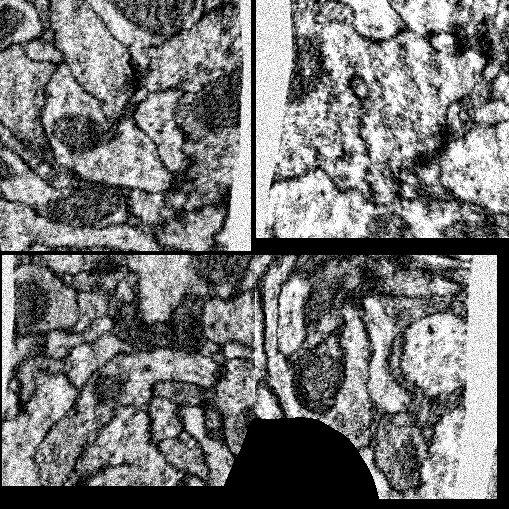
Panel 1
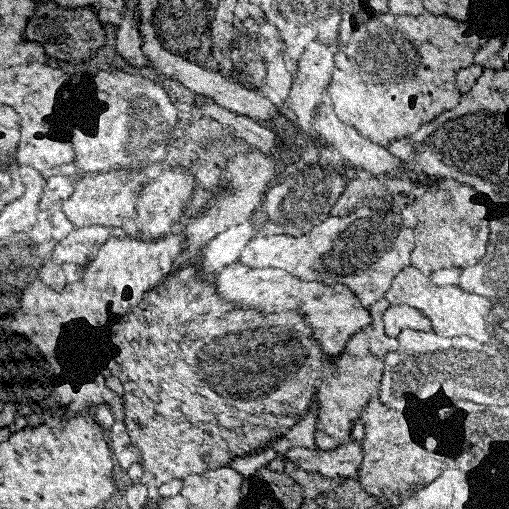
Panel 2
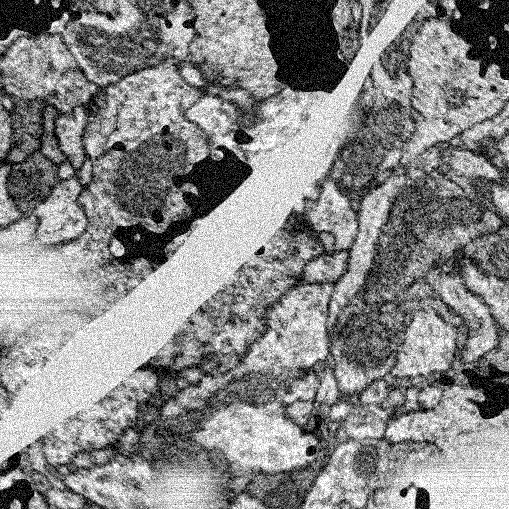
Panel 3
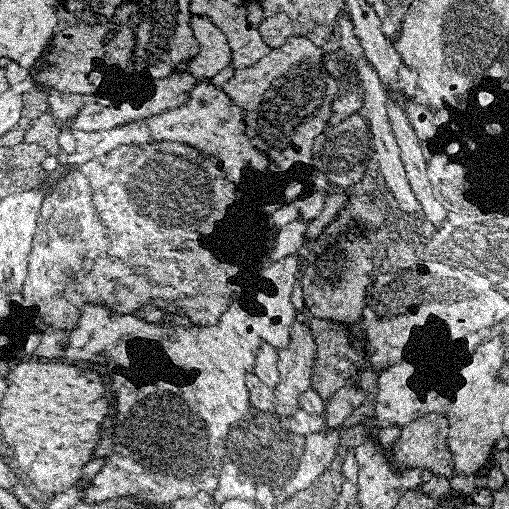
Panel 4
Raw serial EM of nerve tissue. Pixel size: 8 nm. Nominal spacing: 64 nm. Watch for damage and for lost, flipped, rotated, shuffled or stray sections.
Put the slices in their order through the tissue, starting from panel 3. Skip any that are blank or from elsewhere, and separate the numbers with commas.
3, 1, 2, 4

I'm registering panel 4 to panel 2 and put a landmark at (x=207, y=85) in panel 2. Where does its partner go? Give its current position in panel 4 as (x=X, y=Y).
(x=457, y=238)

